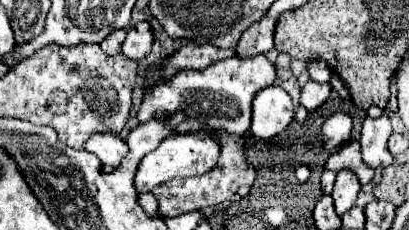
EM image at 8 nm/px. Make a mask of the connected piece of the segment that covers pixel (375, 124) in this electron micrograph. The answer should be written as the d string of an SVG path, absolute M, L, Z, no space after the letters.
M383 113L377 119L367 117L363 121L363 129L361 129L361 137L359 137L359 145L361 145L361 155L363 161L371 167L387 167L393 163L391 153L387 151L387 139L391 135L391 121L389 117Z

